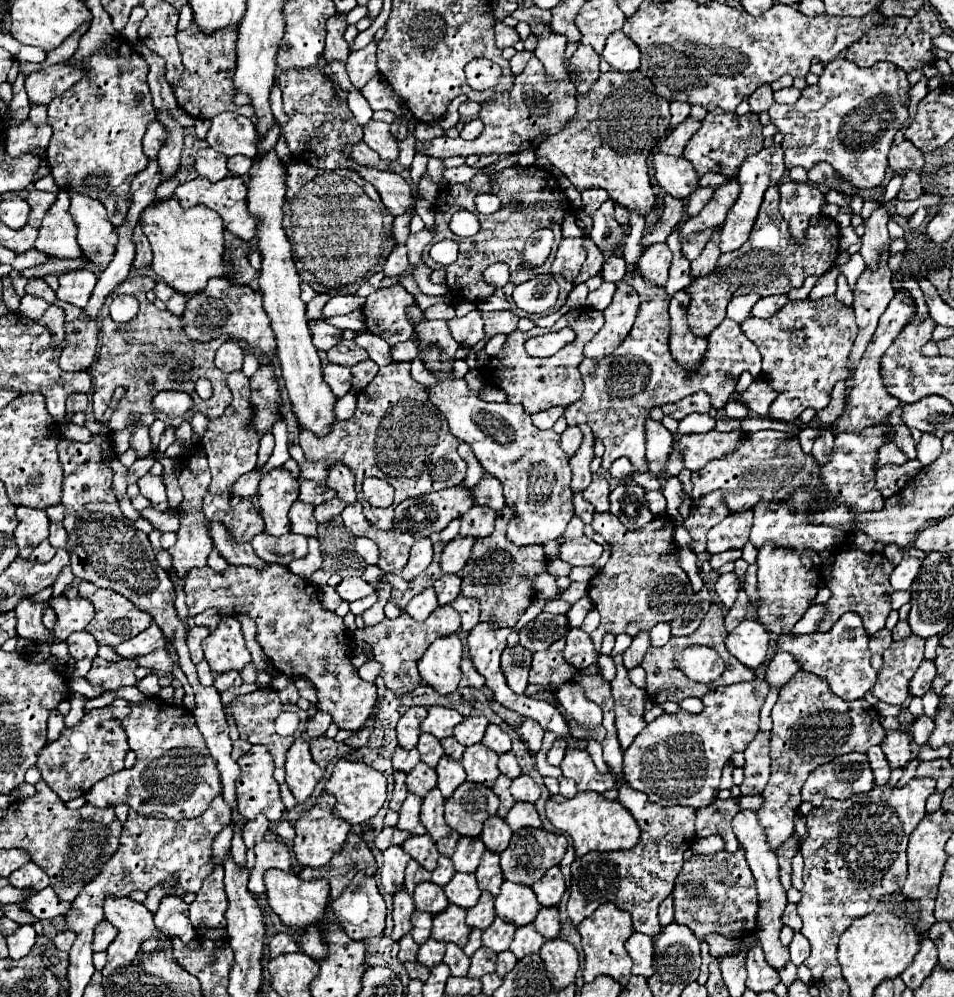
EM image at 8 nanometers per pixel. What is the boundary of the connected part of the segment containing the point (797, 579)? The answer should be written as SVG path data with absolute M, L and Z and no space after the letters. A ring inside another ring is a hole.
M765 543L759 549L757 565L759 565L759 581L757 581L759 623L763 623L765 629L775 635L791 633L795 623L811 607L817 595L817 587L821 581L821 557L817 553L795 553L791 549L781 549Z

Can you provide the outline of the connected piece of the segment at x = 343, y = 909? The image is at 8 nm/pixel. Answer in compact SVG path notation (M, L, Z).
M357 873L341 897L331 901L339 925L351 939L377 937L385 929L385 901L373 877Z

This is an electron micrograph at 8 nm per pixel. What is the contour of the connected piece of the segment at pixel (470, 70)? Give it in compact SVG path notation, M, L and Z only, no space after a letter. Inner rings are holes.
M473 59L465 67L467 83L475 91L485 91L485 89L495 89L503 77L501 67L489 59Z

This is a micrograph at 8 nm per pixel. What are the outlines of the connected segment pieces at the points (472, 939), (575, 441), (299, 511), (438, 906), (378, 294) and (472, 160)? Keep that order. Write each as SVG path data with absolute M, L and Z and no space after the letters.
M473 929L473 931L471 931L471 935L469 935L467 945L463 947L463 951L465 951L465 955L469 955L469 957L471 957L479 947L481 947L481 931Z
M567 427L567 429L561 433L561 449L571 457L573 451L579 449L581 439L583 439L583 435L581 435L581 429L579 429L579 427Z
M299 499L293 503L291 511L289 511L289 519L291 519L291 531L293 533L301 533L305 537L317 535L317 521L313 517L313 505L305 505Z
M427 881L423 885L417 885L415 887L415 893L413 893L413 901L415 901L415 907L419 911L427 911L431 915L441 913L449 905L449 899L445 897L443 887L435 885L433 881Z
M399 283L395 287L379 289L367 297L363 315L367 331L383 337L389 347L399 341L407 341L413 335L413 321L407 317L407 309L415 303L415 297L407 293Z
M469 155L465 161L467 165L475 167L475 169L481 169L481 167L487 167L491 163L495 163L499 159L499 155Z

